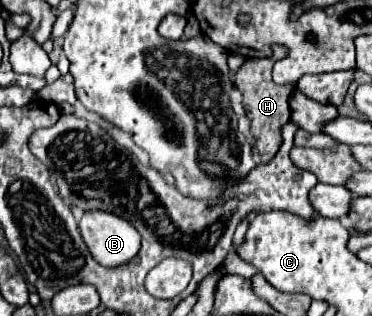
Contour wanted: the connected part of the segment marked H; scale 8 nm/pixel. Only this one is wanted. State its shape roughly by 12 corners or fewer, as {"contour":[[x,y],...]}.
{"contour":[[249,58],[233,74],[251,136],[269,162],[289,122],[293,86],[271,80],[271,62]]}

